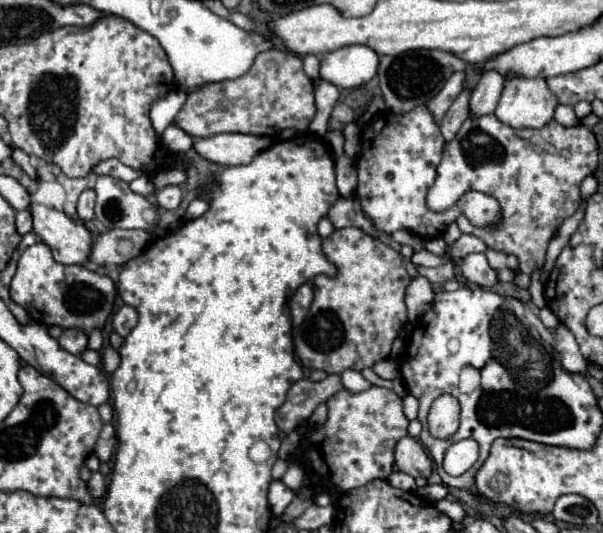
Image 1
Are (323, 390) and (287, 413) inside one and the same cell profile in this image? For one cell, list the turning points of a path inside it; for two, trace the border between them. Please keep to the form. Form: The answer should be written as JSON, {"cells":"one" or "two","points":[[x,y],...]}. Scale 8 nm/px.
{"cells":"one","points":[[307,410]]}

